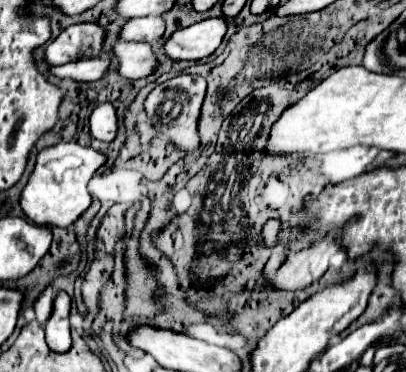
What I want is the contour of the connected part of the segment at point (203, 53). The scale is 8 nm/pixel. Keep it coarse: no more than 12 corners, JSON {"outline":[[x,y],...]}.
{"outline":[[204,19],[164,41],[170,59],[202,61],[222,41],[226,21]]}

